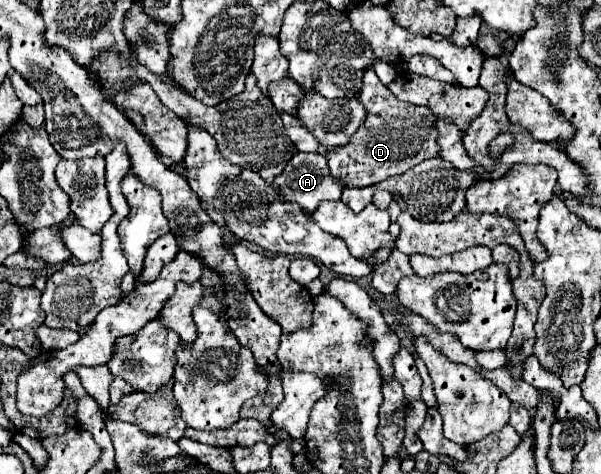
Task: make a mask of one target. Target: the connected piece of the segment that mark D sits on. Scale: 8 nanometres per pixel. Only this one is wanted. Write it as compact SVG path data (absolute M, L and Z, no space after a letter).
M373 70L363 76L363 90L359 100L367 112L365 124L353 134L347 146L327 152L331 174L337 176L347 188L365 188L383 182L385 178L399 176L427 158L439 156L437 148L437 118L425 106L413 106L397 100L377 78Z

